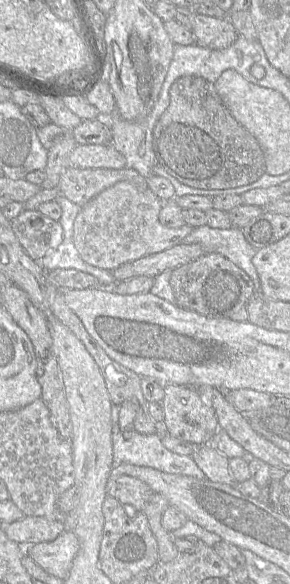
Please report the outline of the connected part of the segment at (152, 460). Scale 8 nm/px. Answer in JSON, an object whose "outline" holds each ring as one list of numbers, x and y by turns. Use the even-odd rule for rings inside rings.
{"outline":[[112,404,112,448,113,467,122,463,151,467,169,474,179,474,206,479,204,472,198,467,191,456,179,455,168,450,159,434,141,434,134,432,129,440,125,440,119,427,119,406]]}

